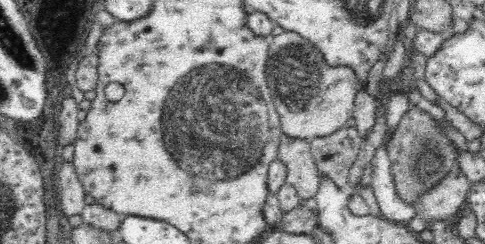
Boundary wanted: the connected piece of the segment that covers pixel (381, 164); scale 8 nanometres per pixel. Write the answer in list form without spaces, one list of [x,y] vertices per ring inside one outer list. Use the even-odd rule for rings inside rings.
[[[384,148],[378,149],[373,158],[373,190],[382,216],[390,221],[409,222],[416,214],[416,209],[404,202],[398,194],[392,175],[390,161]]]

